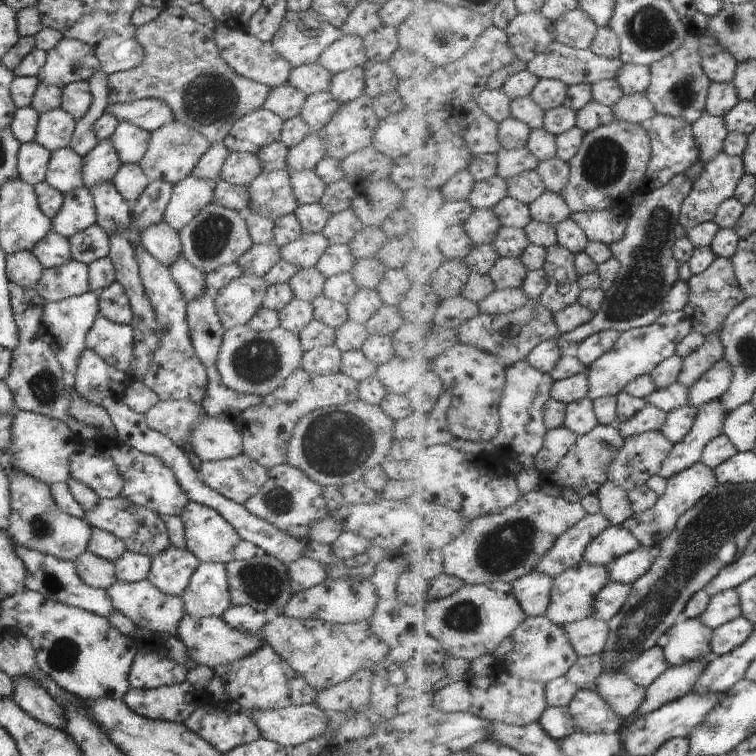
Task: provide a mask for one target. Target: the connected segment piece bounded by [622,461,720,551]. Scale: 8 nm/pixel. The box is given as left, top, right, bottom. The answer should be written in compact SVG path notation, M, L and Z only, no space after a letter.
M701 461L693 468L684 470L683 473L668 479L666 492L651 509L642 512L642 514L634 514L622 525L626 526L640 540L643 546L650 546L659 551L662 544L664 544L664 540L678 528L680 518L686 512L690 512L696 504L700 504L719 485L720 482L715 470Z

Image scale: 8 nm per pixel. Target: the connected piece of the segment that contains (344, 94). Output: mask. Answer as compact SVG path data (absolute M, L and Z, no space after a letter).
M356 67L333 75L328 92L338 100L339 105L355 101L364 93L364 68Z

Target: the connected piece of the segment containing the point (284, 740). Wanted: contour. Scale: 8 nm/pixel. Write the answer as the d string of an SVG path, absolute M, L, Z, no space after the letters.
M312 703L276 710L250 708L248 712L262 737L285 747L318 738L326 732L326 718L329 718L327 712Z

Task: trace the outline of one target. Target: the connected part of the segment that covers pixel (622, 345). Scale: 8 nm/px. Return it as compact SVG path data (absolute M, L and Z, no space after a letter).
M682 310L666 311L663 317L658 318L652 326L635 327L622 333L615 348L594 362L594 365L588 370L591 377L591 390L588 397L595 402L597 399L609 395L619 396L633 381L645 375L652 375L658 366L670 358L676 357L680 342L693 331L695 331L695 327L692 320Z

